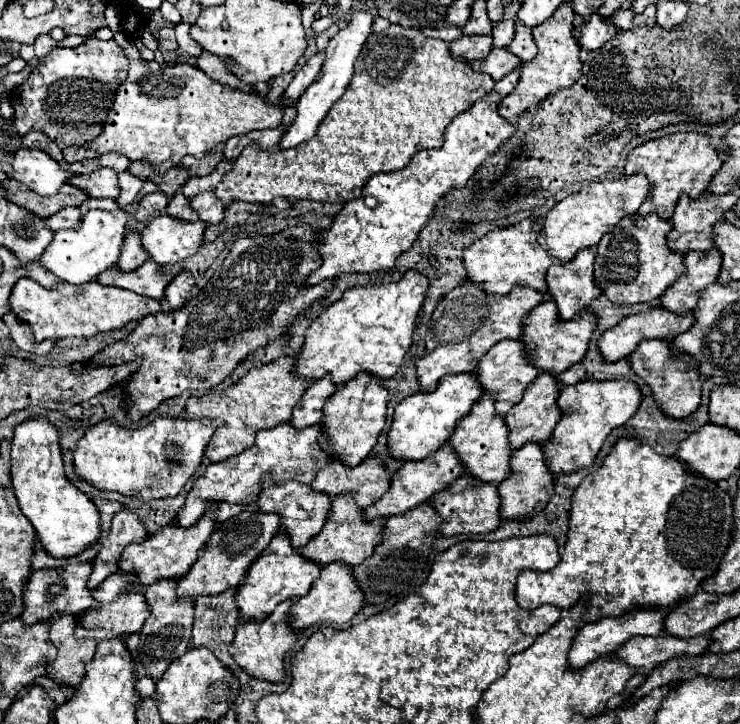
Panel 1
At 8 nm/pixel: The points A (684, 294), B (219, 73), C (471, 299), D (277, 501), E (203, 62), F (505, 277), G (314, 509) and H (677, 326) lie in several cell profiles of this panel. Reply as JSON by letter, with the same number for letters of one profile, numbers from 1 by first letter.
{"A":1,"B":2,"C":3,"D":4,"E":2,"F":5,"G":4,"H":6}

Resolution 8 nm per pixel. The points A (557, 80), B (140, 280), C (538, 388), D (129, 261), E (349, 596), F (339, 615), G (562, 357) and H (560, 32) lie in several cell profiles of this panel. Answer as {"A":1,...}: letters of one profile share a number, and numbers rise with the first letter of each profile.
{"A":1,"B":2,"C":3,"D":4,"E":5,"F":5,"G":6,"H":1}

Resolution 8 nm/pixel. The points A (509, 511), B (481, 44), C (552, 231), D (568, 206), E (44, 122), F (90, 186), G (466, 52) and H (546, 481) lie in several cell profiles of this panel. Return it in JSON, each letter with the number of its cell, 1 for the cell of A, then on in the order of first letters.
{"A":1,"B":2,"C":3,"D":3,"E":4,"F":5,"G":2,"H":1}

